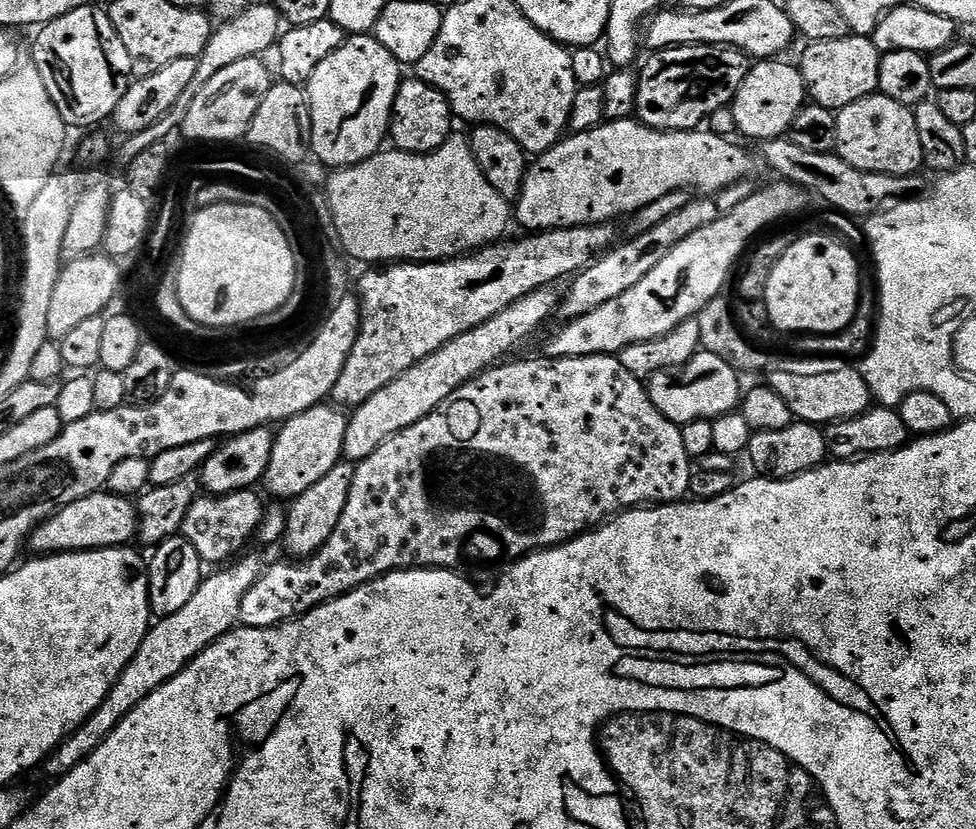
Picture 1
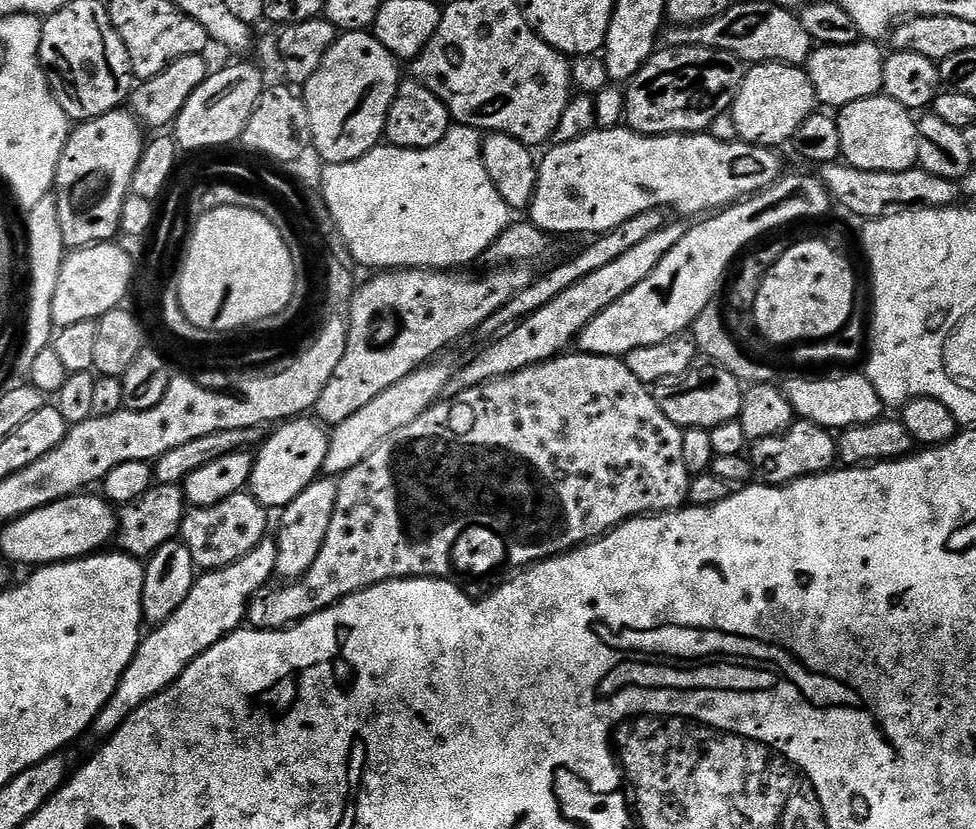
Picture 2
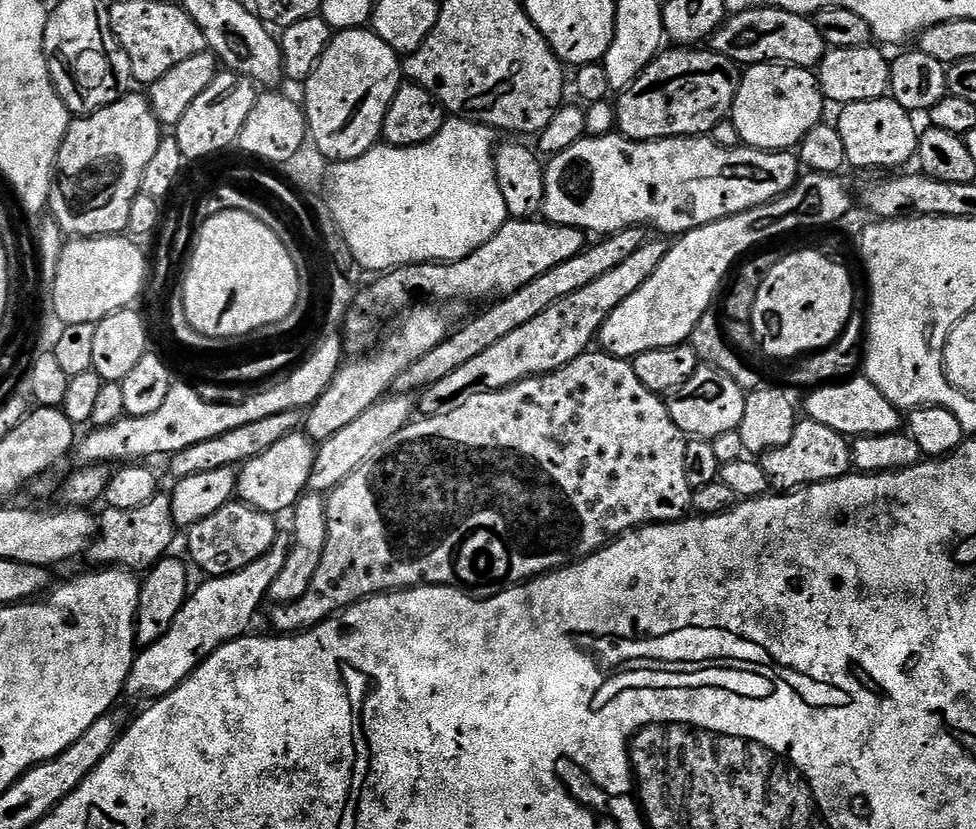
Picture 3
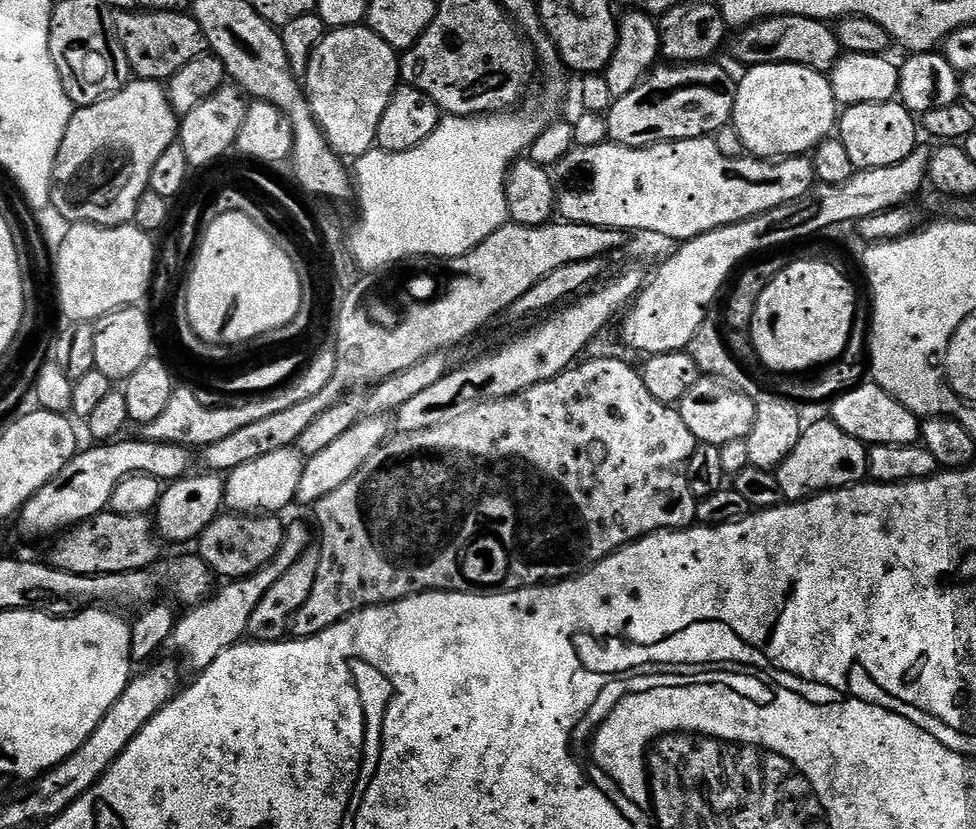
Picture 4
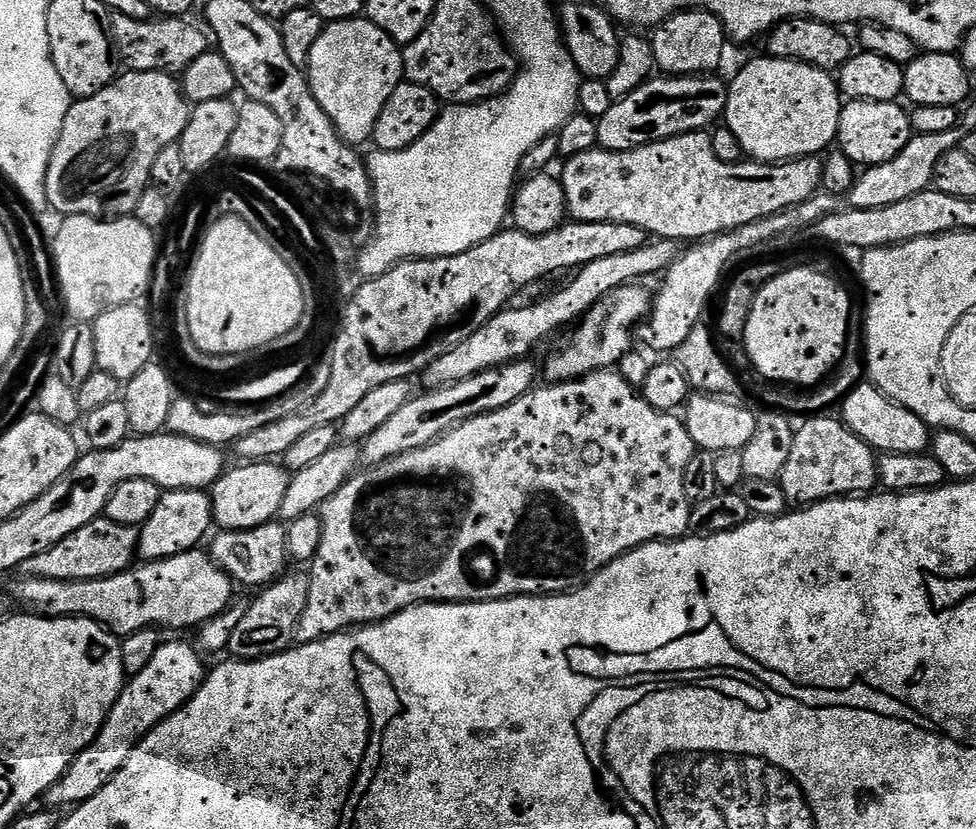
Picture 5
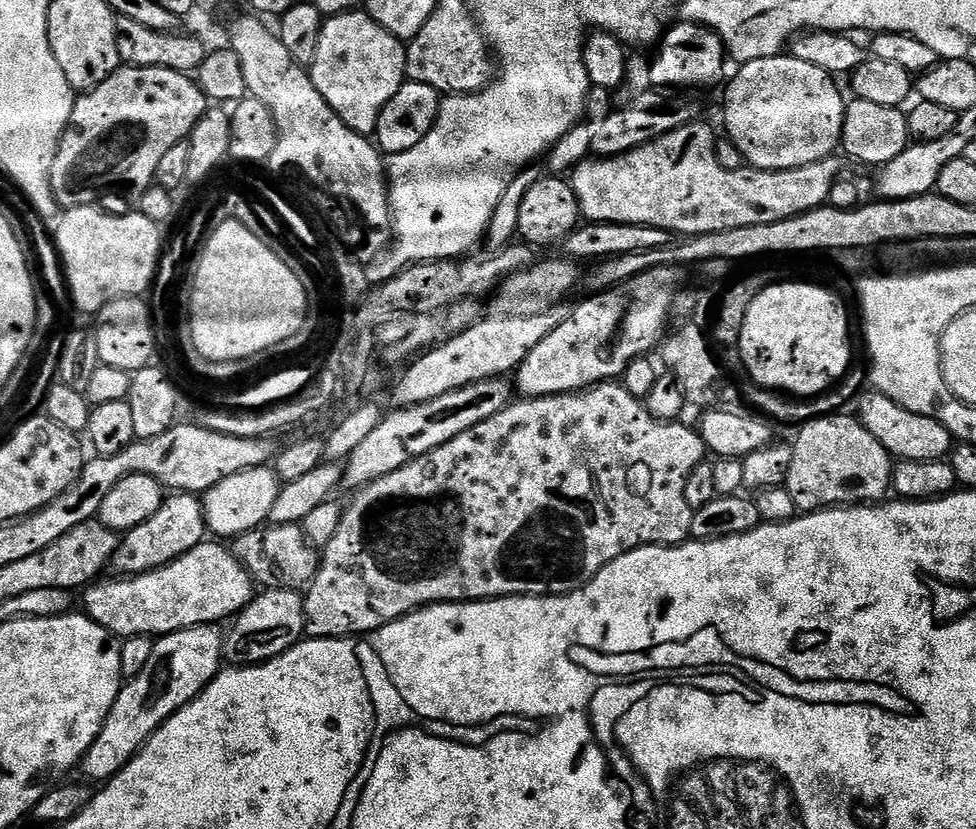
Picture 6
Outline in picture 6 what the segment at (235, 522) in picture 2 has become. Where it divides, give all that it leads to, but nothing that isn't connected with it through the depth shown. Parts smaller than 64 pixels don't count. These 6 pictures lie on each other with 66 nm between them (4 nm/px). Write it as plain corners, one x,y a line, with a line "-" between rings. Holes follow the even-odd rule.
274,524
261,526
231,541
232,557
244,567
257,585
269,588
307,589
320,568
317,549
309,544
304,529
299,524

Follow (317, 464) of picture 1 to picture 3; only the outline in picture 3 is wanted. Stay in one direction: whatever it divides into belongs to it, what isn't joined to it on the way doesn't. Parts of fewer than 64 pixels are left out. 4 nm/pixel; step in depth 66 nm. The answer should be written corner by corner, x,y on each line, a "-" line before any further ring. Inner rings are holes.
294,431
282,438
282,442
274,442
274,446
266,450
266,454
258,454
258,458
243,464
236,477
236,496
248,507
257,508
260,512
287,513
305,495
315,457
313,441
303,431

